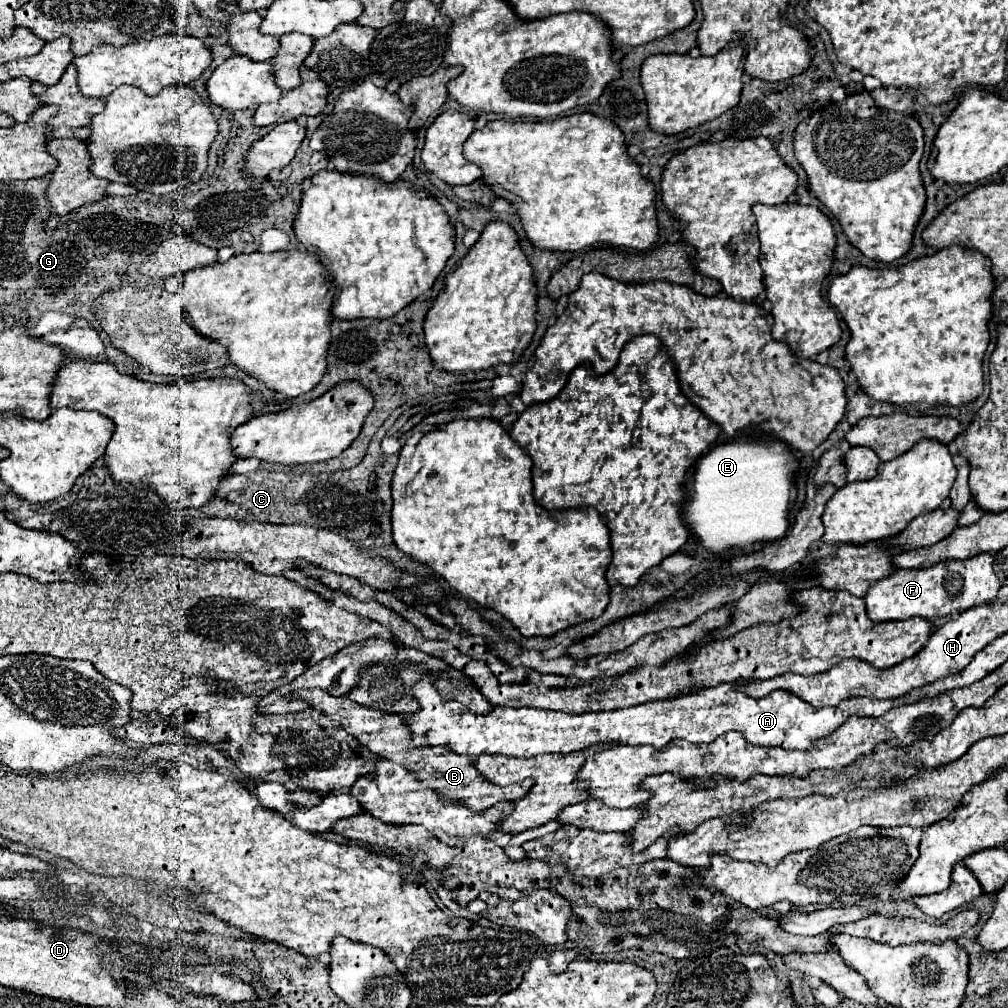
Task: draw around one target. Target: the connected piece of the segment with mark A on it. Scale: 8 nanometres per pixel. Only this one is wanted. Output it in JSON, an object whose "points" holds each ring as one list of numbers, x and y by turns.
{"points":[[421,677,421,681,411,689,411,695,415,701,419,701,419,711,409,715,407,725,413,729,413,741,411,745,443,745,453,749,459,755,481,755,481,753,499,753,507,757,535,757,541,753,573,753,587,749,591,745,599,743,623,743,623,745,651,745,651,747,665,747,673,739,687,739,689,743,713,743,719,735,727,731,739,731,745,735,745,739,753,745,765,745,765,747,783,747,783,749,809,749,813,741,819,741,821,737,827,737,837,729,841,723,845,723,847,717,851,715,861,715,861,717,881,717,885,715,893,705,899,705,897,699,893,701,873,701,873,699,851,699,851,701,841,701,837,707,823,707,815,709,807,701,801,701,799,697,793,697,793,693,785,691,773,691,769,697,757,701,753,697,747,697,741,693,739,683,721,683,711,689,703,689,699,693,689,693,689,695,679,695,675,699,665,699,665,701,651,701,649,705,635,705,627,709,613,709,613,711,593,711,593,713,579,713,579,715,569,715,569,713,557,713,557,711,547,711,547,709,531,709,531,707,495,707,493,713,485,717,477,717,469,713,461,703,457,701,443,701,435,685,431,685,429,677]]}

